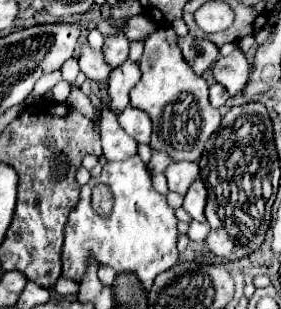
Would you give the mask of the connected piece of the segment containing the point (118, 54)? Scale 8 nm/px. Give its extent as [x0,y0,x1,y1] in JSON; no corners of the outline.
[103,18,129,68]

